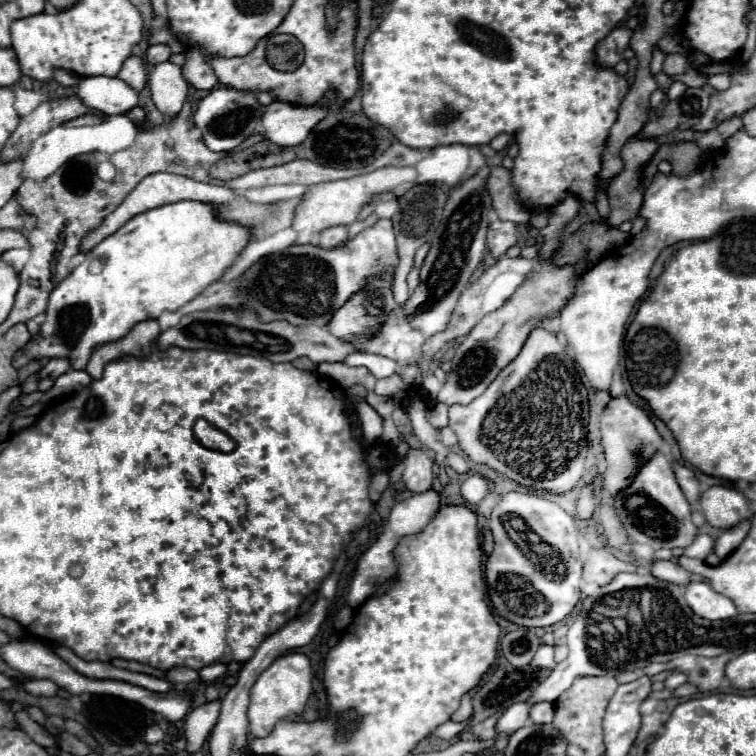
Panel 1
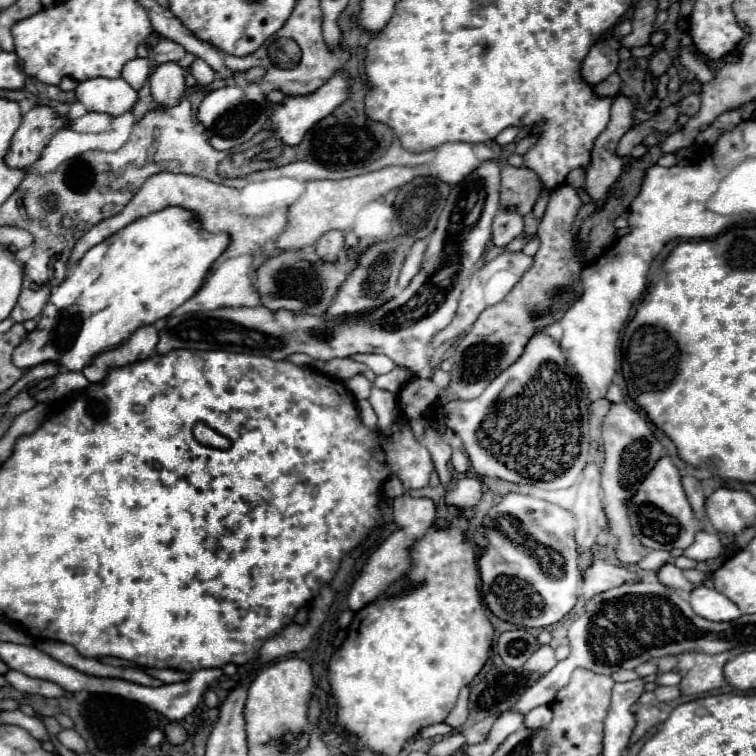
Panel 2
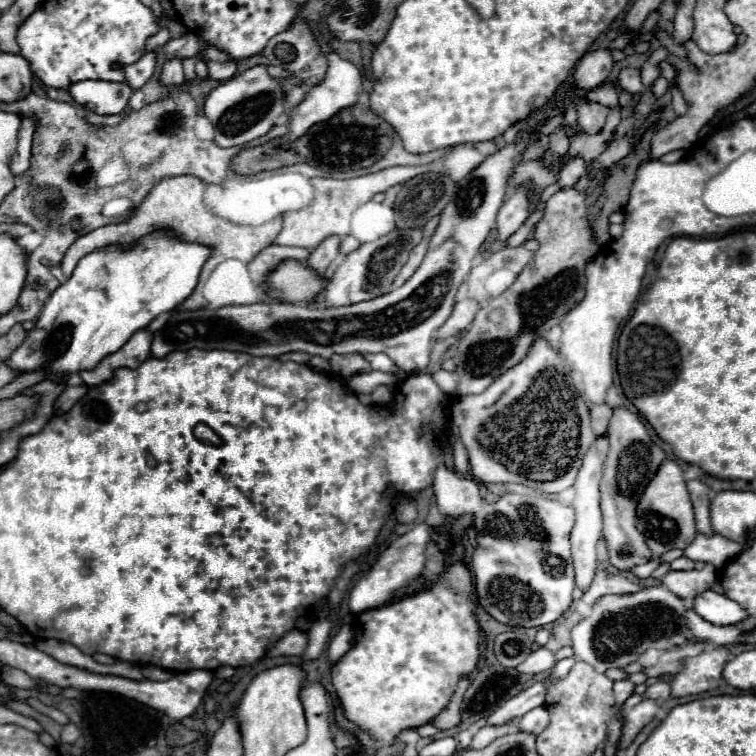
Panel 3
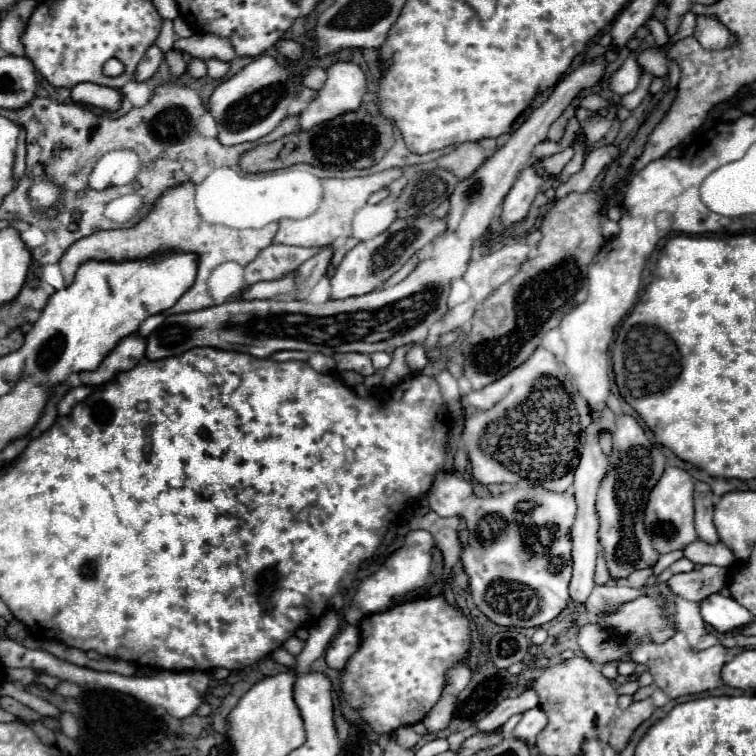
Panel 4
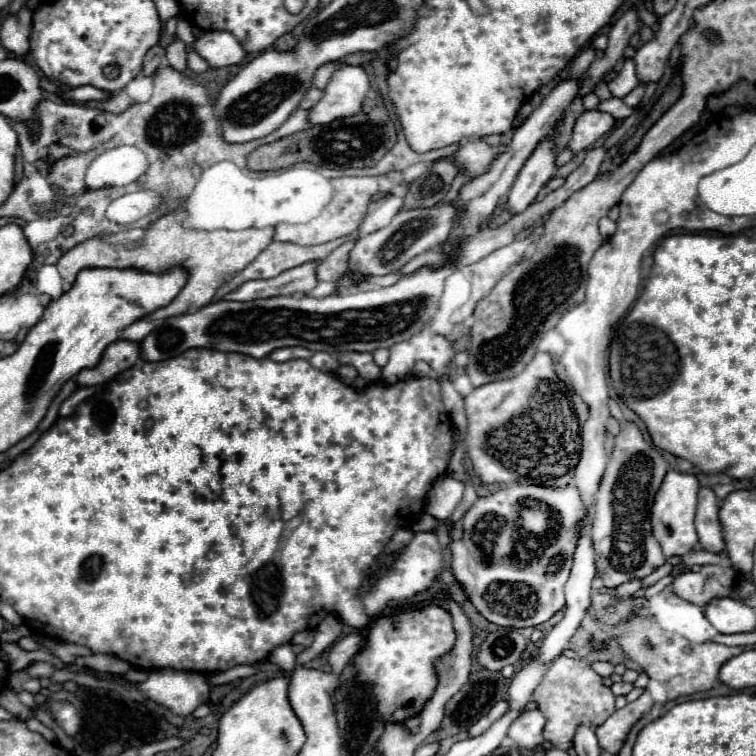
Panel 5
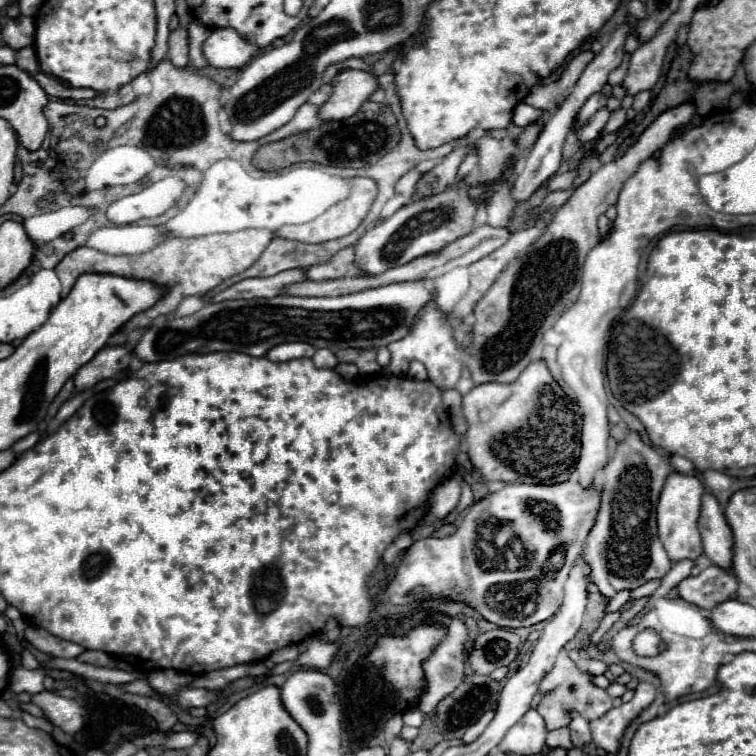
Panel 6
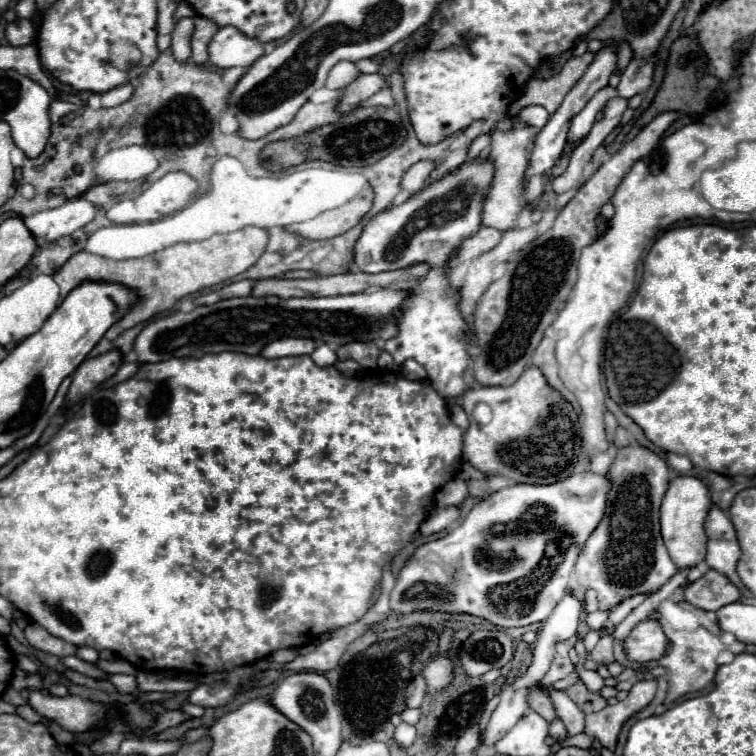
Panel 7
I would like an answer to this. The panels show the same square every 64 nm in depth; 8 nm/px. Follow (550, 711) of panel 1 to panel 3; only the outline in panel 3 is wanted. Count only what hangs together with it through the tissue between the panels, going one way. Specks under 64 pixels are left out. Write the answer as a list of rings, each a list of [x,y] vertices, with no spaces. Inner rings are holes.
[[[534,708],[534,710],[530,710],[526,716],[520,718],[518,728],[520,728],[522,732],[540,734],[540,732],[548,726],[548,720],[550,720],[550,716],[548,716],[548,710],[546,710],[546,708]]]

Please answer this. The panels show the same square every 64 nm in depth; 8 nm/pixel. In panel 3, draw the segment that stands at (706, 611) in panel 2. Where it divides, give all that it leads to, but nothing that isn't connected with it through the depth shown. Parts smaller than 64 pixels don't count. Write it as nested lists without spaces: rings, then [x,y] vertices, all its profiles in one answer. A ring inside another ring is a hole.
[[[706,590],[694,598],[694,610],[708,622],[712,624],[736,624],[748,616],[744,608],[740,608],[734,600],[726,598],[724,594],[716,590]]]

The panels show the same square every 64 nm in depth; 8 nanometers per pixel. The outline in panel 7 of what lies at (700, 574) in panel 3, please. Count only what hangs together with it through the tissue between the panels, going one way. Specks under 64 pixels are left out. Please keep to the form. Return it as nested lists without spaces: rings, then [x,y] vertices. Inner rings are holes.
[[[708,570],[702,578],[696,582],[688,582],[684,586],[684,598],[702,610],[712,610],[716,612],[724,604],[740,600],[740,590],[736,584],[732,584],[724,574],[716,570]]]

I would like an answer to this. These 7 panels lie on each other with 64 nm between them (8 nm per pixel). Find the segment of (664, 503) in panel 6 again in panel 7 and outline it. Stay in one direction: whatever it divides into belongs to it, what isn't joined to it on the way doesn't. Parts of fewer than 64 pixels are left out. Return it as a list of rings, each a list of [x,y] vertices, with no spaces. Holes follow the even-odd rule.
[[[676,476],[670,480],[668,490],[664,494],[660,506],[660,532],[672,562],[678,568],[692,568],[706,556],[706,534],[704,534],[704,518],[708,508],[712,506],[708,486],[696,476]]]

